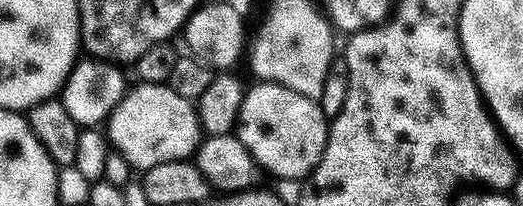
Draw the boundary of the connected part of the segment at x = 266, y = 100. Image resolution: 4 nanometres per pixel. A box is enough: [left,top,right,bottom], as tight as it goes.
[236,82,328,180]

